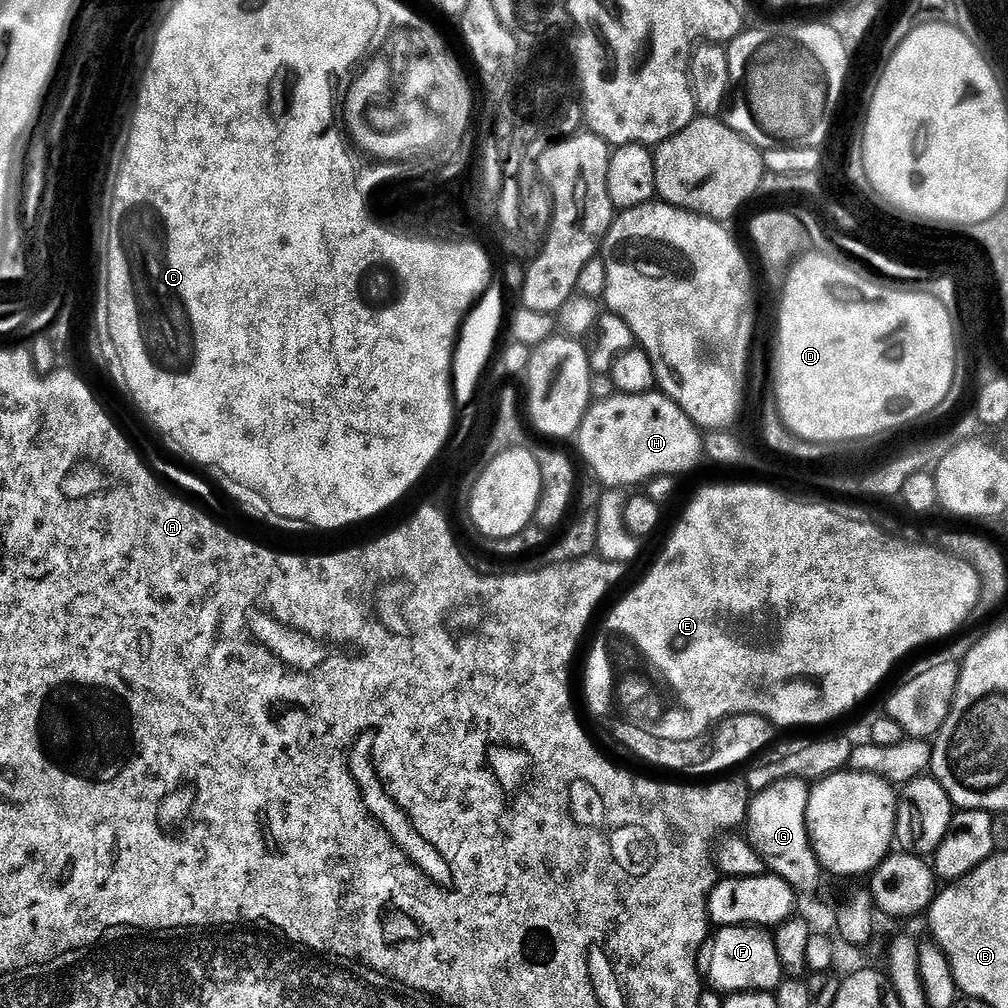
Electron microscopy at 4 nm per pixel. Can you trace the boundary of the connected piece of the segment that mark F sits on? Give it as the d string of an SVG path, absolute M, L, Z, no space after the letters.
M735 924L729 928L721 927L720 932L711 937L706 964L706 980L723 994L733 992L771 992L775 993L786 973L782 962L778 962L776 937L771 931L760 926Z

